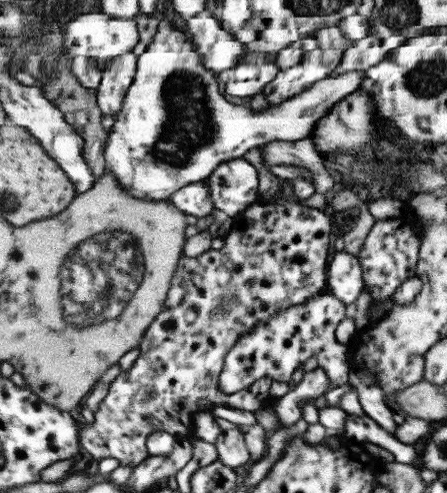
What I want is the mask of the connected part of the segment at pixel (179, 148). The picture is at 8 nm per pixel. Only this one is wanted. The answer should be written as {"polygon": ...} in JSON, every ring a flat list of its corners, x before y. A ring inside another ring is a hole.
{"polygon":[[160,21,152,42,138,57,138,68,133,86,129,88,124,108,116,116,113,131,108,136,105,157,107,167,120,184,137,199,163,201,171,198,179,189,203,181,222,163,242,158,253,147,259,148,270,141,297,141,309,138,319,119,338,101,360,90,365,70,343,72,315,83,309,91,255,113,252,108,228,98,219,85,217,73,204,65,202,55,187,35,169,23]]}

